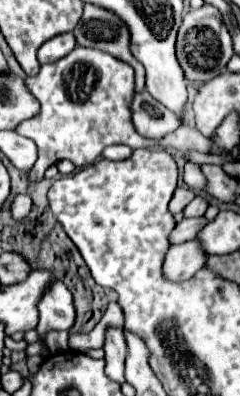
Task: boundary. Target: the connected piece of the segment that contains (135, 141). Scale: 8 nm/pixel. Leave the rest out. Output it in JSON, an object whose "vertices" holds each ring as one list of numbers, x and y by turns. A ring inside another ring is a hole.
{"vertices":[[76,45,74,51,60,61,42,65,36,77,26,77,26,89,40,103,38,115,22,121,16,127,16,133,30,137,38,145,38,161,30,169,32,181,40,181,44,177,44,171,62,159,72,161,76,167,90,165,102,155,104,147,114,143,124,143,132,149,194,149,198,153,214,151,212,139,206,139,194,127,178,127,174,133,158,141,138,135,130,121,134,69,128,63,112,57,110,53,98,49]]}

